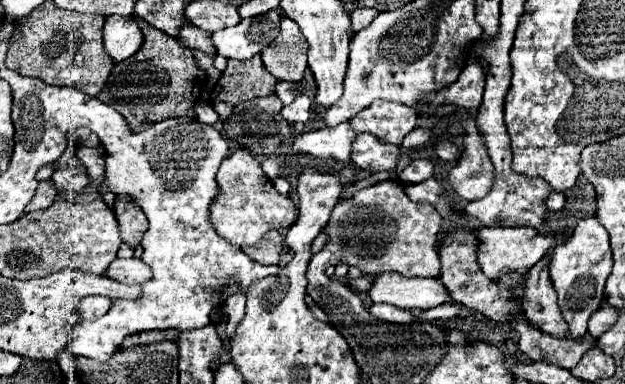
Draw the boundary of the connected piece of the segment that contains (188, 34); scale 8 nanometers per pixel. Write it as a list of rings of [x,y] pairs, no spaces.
[[[187,23],[187,25],[185,25],[185,29],[183,29],[183,33],[179,35],[179,39],[181,39],[187,47],[191,47],[191,49],[203,49],[205,53],[215,51],[215,47],[211,45],[209,35],[207,35],[205,31],[197,29],[197,27],[195,27],[195,25],[191,25],[191,23]]]

